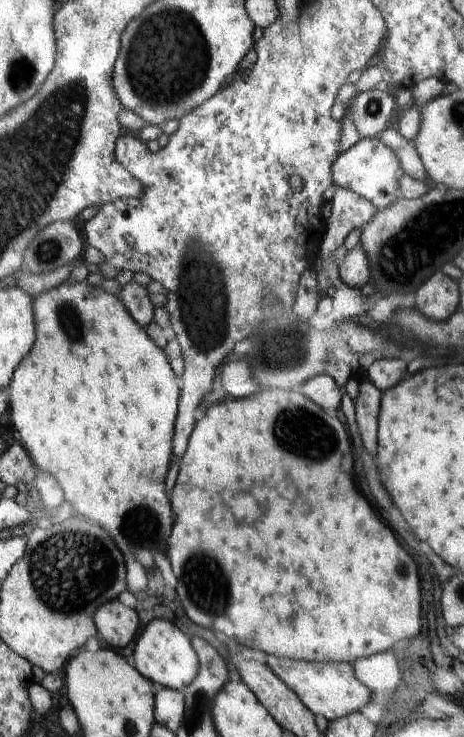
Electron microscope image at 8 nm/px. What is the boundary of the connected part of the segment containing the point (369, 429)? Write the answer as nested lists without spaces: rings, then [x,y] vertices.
[[[370,381],[359,382],[359,395],[354,400],[355,415],[364,448],[374,456],[377,443],[377,424],[382,393]]]

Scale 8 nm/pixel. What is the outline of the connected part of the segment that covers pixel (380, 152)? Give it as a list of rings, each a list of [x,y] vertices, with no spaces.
[[[378,136],[362,138],[346,152],[340,153],[332,166],[333,184],[348,188],[371,202],[376,210],[384,210],[396,200],[402,198],[400,192],[400,177],[403,175],[398,155],[386,146]]]

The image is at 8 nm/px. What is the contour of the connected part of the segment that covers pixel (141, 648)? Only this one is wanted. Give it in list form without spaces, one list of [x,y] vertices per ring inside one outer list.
[[[164,618],[151,620],[139,633],[133,650],[133,666],[144,678],[172,690],[185,690],[198,674],[199,658],[188,636],[173,622]]]

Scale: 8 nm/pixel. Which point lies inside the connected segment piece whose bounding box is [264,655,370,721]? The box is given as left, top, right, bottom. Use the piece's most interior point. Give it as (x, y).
(330, 689)

